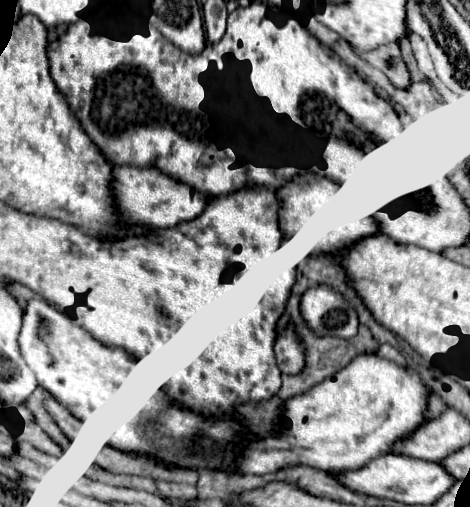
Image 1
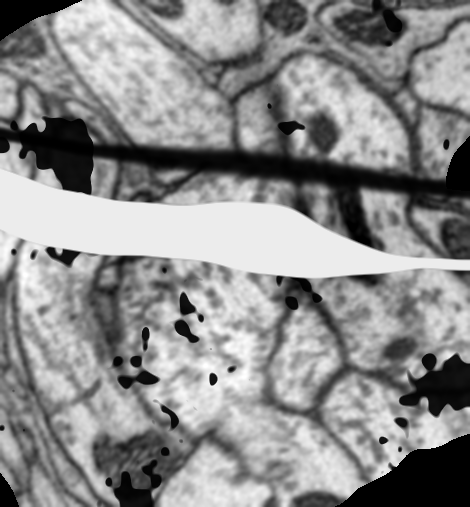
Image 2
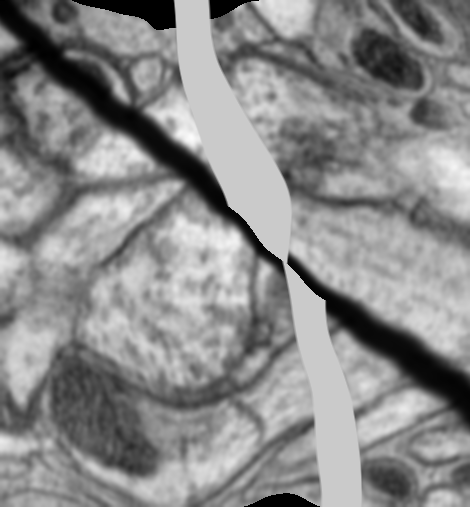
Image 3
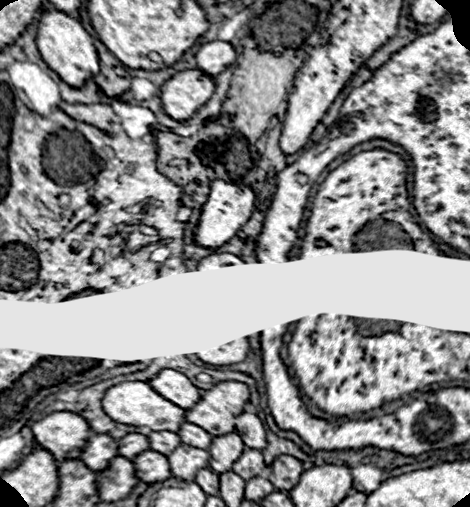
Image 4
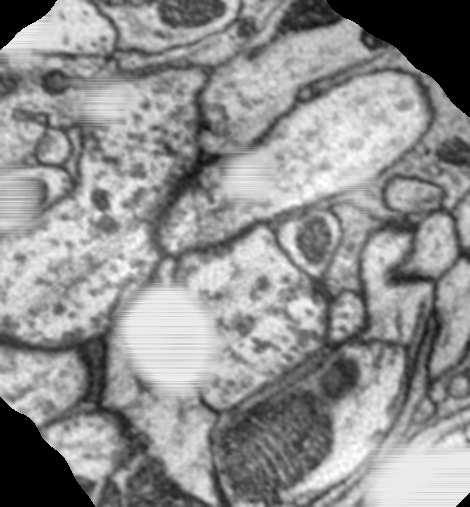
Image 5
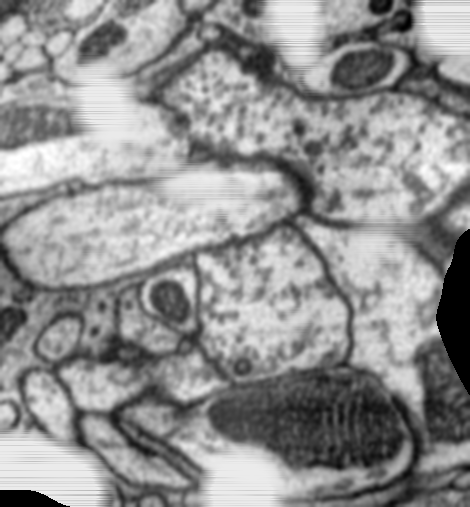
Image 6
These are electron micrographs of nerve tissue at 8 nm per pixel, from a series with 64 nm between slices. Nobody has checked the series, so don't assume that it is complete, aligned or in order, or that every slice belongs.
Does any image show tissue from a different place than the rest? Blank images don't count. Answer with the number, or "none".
4

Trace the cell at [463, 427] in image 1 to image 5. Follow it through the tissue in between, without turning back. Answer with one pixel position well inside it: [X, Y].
[438, 248]

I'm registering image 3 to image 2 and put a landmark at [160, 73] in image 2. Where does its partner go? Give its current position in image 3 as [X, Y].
[446, 273]

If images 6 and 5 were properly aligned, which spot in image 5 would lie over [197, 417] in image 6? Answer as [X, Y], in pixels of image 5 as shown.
[371, 351]

